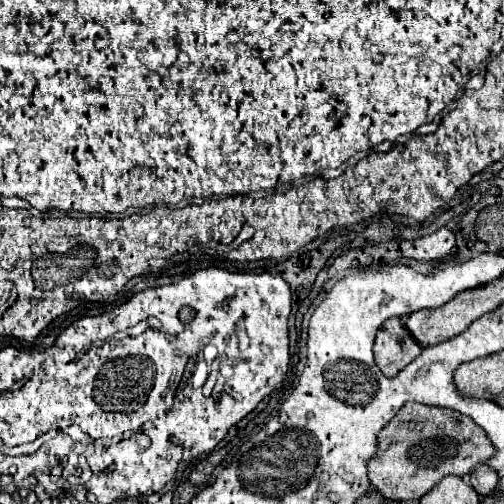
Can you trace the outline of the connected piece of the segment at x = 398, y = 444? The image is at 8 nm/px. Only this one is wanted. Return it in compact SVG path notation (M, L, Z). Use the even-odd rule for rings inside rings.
M408 401L380 433L378 453L368 463L372 485L388 499L410 501L426 495L446 475L468 475L476 465L488 463L496 449L490 445L484 429L470 417L416 401Z

